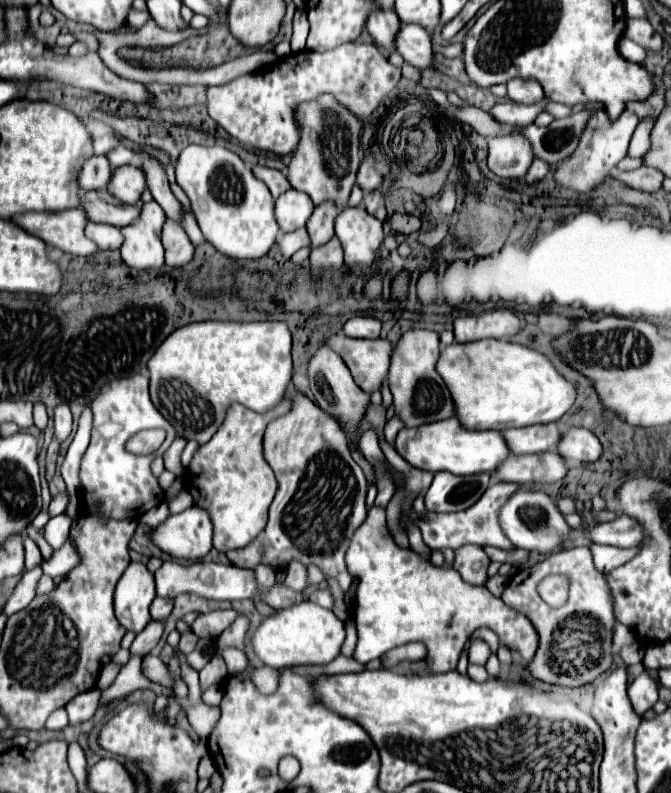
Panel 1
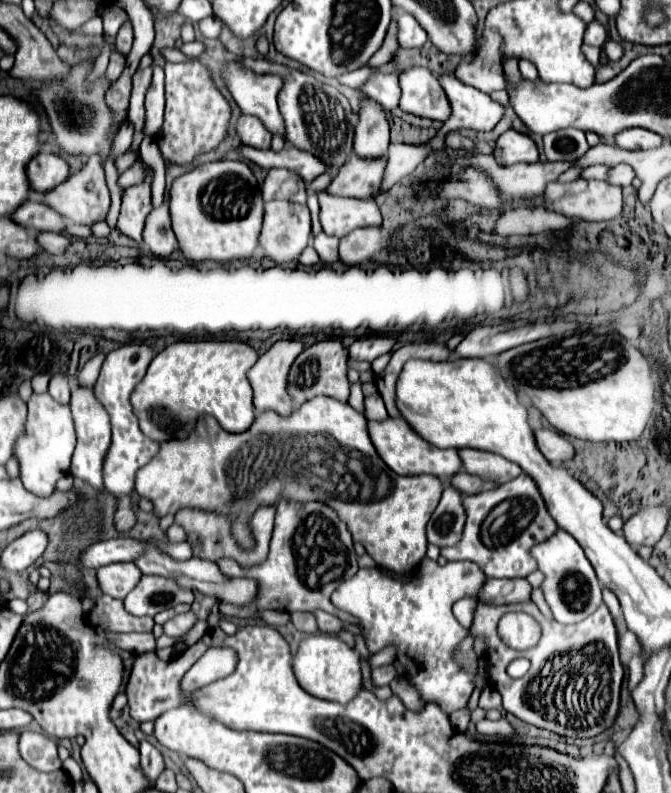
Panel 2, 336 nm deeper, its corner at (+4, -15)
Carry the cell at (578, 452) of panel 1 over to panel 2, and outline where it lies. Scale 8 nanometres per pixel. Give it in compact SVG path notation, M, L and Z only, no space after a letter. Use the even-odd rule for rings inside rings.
M536 428L534 436L536 436L538 450L542 452L542 456L552 466L560 466L562 462L566 462L566 460L570 460L574 456L574 448L570 446L570 442L562 434L558 434L556 430Z

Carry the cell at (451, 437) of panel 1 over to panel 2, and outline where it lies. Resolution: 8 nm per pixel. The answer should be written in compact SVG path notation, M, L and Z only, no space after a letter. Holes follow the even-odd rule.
M386 418L380 422L368 420L368 434L378 452L378 456L388 464L396 474L412 476L412 474L432 474L438 478L448 478L460 472L460 456L456 456L456 448L436 448L416 436L416 432L402 418Z

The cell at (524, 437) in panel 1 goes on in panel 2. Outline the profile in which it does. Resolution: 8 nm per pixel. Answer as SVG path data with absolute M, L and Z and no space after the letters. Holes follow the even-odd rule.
M462 448L462 450L458 450L458 456L462 460L462 468L468 474L476 474L482 480L490 480L496 484L504 484L508 480L514 480L522 472L518 464L514 464L498 454L492 454L492 452Z

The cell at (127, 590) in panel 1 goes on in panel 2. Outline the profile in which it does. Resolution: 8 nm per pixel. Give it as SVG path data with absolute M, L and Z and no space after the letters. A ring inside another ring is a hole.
M118 562L118 564L108 564L96 570L98 586L104 594L112 598L124 598L130 588L134 588L140 580L142 572L136 568L132 562Z

